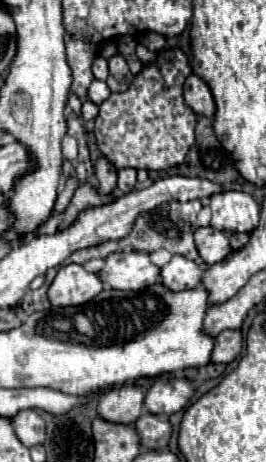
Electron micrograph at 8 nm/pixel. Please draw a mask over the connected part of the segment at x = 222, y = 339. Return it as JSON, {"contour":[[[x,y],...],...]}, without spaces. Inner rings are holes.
{"contour":[[[238,329],[222,331],[216,337],[216,347],[212,349],[212,363],[230,363],[242,349],[242,333]]]}

